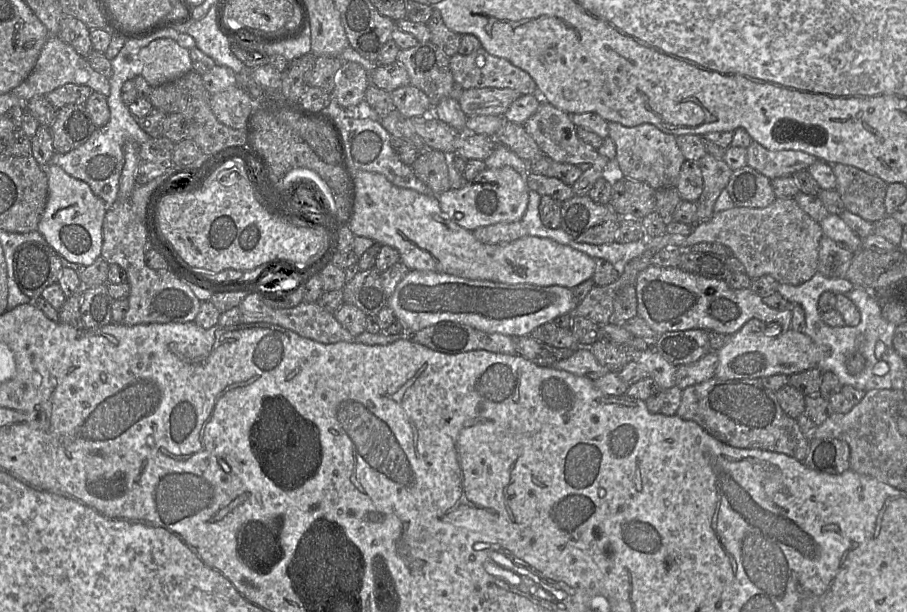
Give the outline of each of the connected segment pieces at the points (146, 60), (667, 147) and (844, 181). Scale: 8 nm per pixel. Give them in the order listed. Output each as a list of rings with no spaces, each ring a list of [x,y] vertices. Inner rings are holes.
[[[171,38],[152,41],[141,49],[139,56],[141,75],[152,87],[172,82],[192,70],[189,50]]]
[[[608,122],[609,136],[616,146],[615,171],[621,177],[647,183],[655,190],[675,187],[682,164],[686,160],[678,147],[676,137],[652,124],[625,127]]]
[[[831,165],[836,176],[836,191],[847,210],[873,223],[887,216],[887,182],[855,166]]]

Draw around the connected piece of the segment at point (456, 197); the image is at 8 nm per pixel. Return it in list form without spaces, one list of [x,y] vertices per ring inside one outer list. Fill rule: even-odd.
[[[510,166],[486,168],[462,188],[449,189],[438,195],[441,210],[462,228],[474,231],[479,227],[500,222],[520,221],[527,209],[529,187],[517,171]]]

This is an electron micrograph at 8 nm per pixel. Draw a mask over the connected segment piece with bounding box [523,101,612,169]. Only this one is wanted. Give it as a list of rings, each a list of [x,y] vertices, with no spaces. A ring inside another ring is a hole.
[[[542,101],[538,110],[525,121],[523,126],[535,140],[542,154],[556,162],[577,166],[591,164],[592,168],[610,169],[612,162],[577,136],[576,126],[572,122],[571,116],[548,102]]]

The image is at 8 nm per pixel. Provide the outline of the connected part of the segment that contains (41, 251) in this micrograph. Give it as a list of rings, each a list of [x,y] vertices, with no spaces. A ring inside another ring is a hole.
[[[22,244],[14,255],[14,280],[22,293],[31,299],[42,297],[42,292],[59,279],[61,257],[49,244]]]

